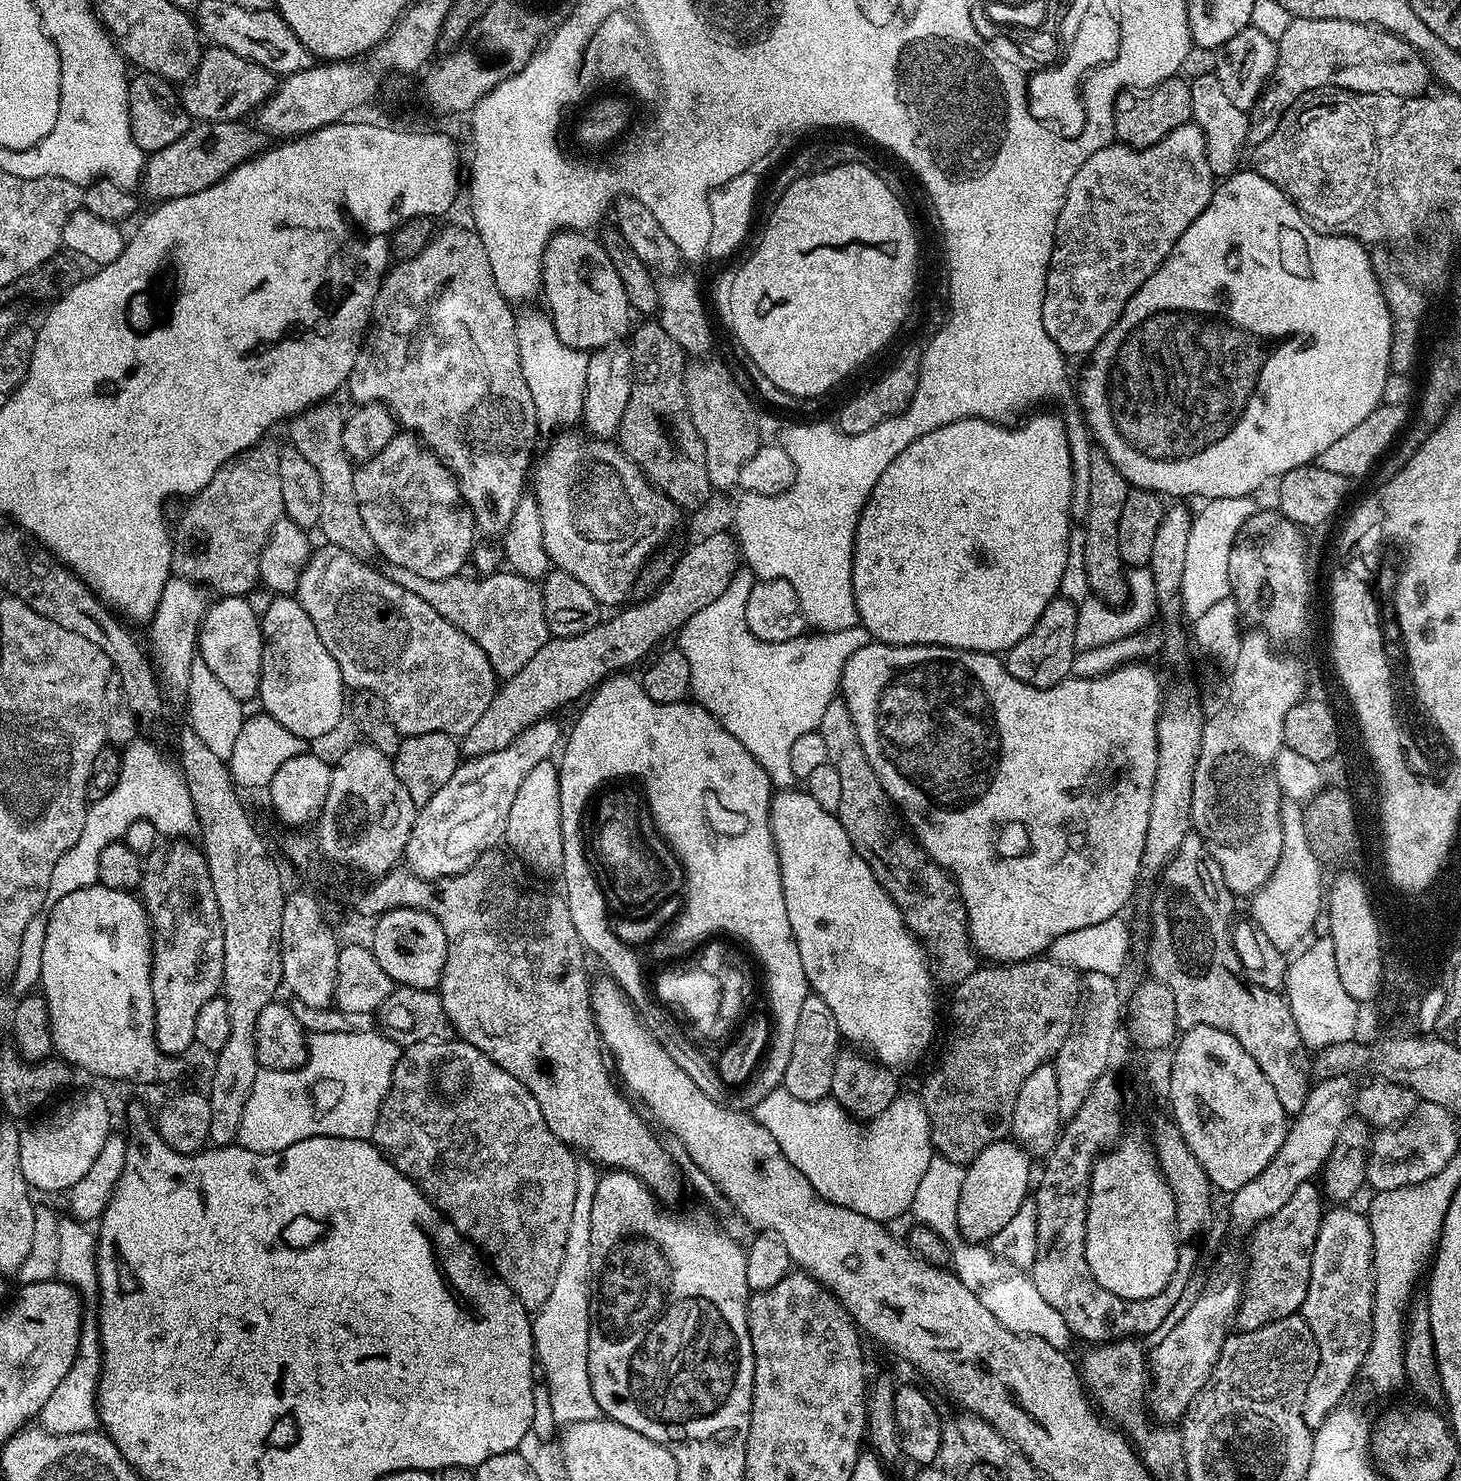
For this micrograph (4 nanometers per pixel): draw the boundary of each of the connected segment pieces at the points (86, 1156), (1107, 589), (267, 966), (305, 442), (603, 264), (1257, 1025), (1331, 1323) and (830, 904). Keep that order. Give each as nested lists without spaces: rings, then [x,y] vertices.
[[[88,1090],[80,1092],[60,1103],[46,1118],[30,1128],[24,1128],[20,1134],[19,1157],[22,1174],[29,1187],[35,1191],[66,1192],[73,1184],[90,1170],[91,1163],[98,1158],[99,1151],[105,1146],[106,1138],[112,1135],[112,1114],[107,1100],[98,1092]]]
[[[1099,447],[1090,450],[1090,510],[1082,522],[1085,534],[1086,575],[1091,595],[1100,597],[1105,603],[1116,606],[1129,599],[1125,580],[1126,566],[1118,554],[1118,518],[1122,518],[1122,505],[1130,485],[1126,477],[1110,462],[1110,458]]]
[[[184,726],[180,732],[178,767],[184,773],[184,781],[196,807],[196,819],[200,822],[198,836],[204,839],[202,851],[208,860],[224,927],[222,995],[230,1006],[230,1039],[220,1052],[215,1053],[212,1081],[206,1087],[210,1102],[208,1144],[224,1148],[236,1140],[246,1101],[250,1099],[250,1090],[254,1090],[254,1078],[262,1070],[254,1046],[258,1014],[277,999],[276,991],[282,988],[280,931],[286,889],[280,868],[268,853],[267,842],[260,837],[255,822],[248,817],[236,793],[238,788],[229,765],[218,758],[198,734],[194,734],[191,726]]]
[[[332,402],[316,404],[305,412],[299,412],[292,417],[287,425],[291,447],[296,448],[306,462],[314,466],[322,484],[322,504],[319,507],[317,520],[318,531],[324,535],[327,543],[346,550],[355,560],[372,562],[378,553],[366,526],[362,522],[362,514],[358,510],[358,502],[354,494],[353,461],[348,459],[346,450],[342,446],[342,430],[344,429],[345,413],[339,412]]]
[[[571,230],[554,233],[544,251],[540,282],[542,300],[548,303],[554,330],[566,346],[591,354],[629,335],[630,309],[626,290],[622,290],[622,278],[618,278],[618,270],[614,270],[595,235]]]
[[[1190,834],[1182,846],[1172,855],[1172,860],[1155,881],[1156,893],[1152,896],[1152,933],[1148,936],[1148,968],[1151,979],[1164,984],[1174,994],[1176,1027],[1183,1030],[1194,1026],[1214,1026],[1230,1034],[1258,1062],[1262,1074],[1270,1078],[1270,1086],[1278,1093],[1285,1113],[1298,1114],[1308,1097],[1310,1087],[1310,1060],[1302,1053],[1306,1045],[1300,1039],[1298,1026],[1294,1026],[1294,1014],[1290,1014],[1287,999],[1279,991],[1251,988],[1242,978],[1240,962],[1232,945],[1232,891],[1224,884],[1218,862],[1208,853],[1203,840]]]
[[[1336,1206],[1325,1211],[1320,1222],[1318,1238],[1312,1251],[1310,1266],[1310,1282],[1306,1290],[1306,1298],[1302,1315],[1310,1326],[1310,1334],[1314,1334],[1314,1342],[1318,1342],[1318,1366],[1314,1370],[1314,1378],[1310,1378],[1310,1386],[1306,1386],[1306,1402],[1302,1402],[1302,1418],[1310,1429],[1317,1429],[1338,1405],[1345,1402],[1352,1383],[1361,1375],[1361,1368],[1371,1344],[1372,1338],[1372,1299],[1375,1294],[1375,1282],[1372,1271],[1372,1234],[1367,1215],[1363,1211],[1355,1212],[1352,1206]]]
[[[780,790],[772,796],[770,822],[778,854],[778,871],[782,874],[784,919],[790,922],[792,936],[798,942],[800,967],[806,970],[809,989],[815,995],[820,996],[822,1002],[826,1002],[826,1006],[830,1006],[830,1010],[834,1010],[834,1022],[838,1022],[841,1037],[847,1043],[849,1040],[850,1043],[857,1044],[857,1046],[852,1046],[871,1054],[879,1063],[885,1064],[893,1070],[901,1070],[900,1068],[906,1067],[907,1064],[914,1063],[931,1046],[932,1039],[936,1036],[936,991],[938,988],[932,979],[932,971],[928,968],[928,958],[924,955],[923,944],[906,926],[898,906],[892,901],[890,894],[886,894],[886,890],[880,885],[878,878],[874,878],[874,874],[870,870],[870,866],[866,866],[862,854],[858,854],[858,850],[854,850],[846,830],[840,824],[840,817],[835,812],[822,810],[822,806],[818,806],[818,802],[814,802],[814,798],[806,790]]]

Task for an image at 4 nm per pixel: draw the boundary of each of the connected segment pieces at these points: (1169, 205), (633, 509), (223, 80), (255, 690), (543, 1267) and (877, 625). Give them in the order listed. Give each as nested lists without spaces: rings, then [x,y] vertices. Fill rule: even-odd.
[[[1194,122],[1178,126],[1149,148],[1127,148],[1113,142],[1082,162],[1058,214],[1042,302],[1042,326],[1065,357],[1084,358],[1094,351],[1110,326],[1118,322],[1126,302],[1162,266],[1194,218],[1206,210],[1213,191],[1214,177],[1210,162],[1206,162],[1206,138]]]
[[[572,430],[565,436],[560,436],[548,448],[548,453],[544,457],[535,461],[534,467],[530,472],[530,488],[538,502],[538,510],[541,511],[542,516],[542,542],[544,549],[548,555],[549,561],[559,571],[566,574],[574,574],[574,578],[578,578],[578,582],[582,582],[582,586],[586,586],[586,590],[590,590],[590,594],[594,594],[594,598],[601,606],[608,606],[608,604],[616,604],[620,606],[625,603],[624,600],[635,589],[636,578],[640,575],[641,568],[648,563],[650,557],[657,551],[656,548],[672,531],[676,528],[676,519],[682,516],[681,509],[677,508],[676,503],[668,496],[663,496],[661,492],[656,489],[653,484],[645,478],[644,473],[640,471],[640,467],[632,461],[629,456],[624,455],[615,443],[609,442],[604,438],[587,438],[583,440],[580,436],[575,436]],[[588,536],[616,536],[613,540],[591,540]]]
[[[208,46],[203,49],[195,72],[183,85],[179,93],[181,104],[188,111],[189,117],[196,122],[217,124],[223,120],[237,122],[245,119],[244,115],[255,113],[260,105],[271,98],[276,90],[278,78],[270,70],[230,54],[230,50]]]
[[[220,596],[217,604],[207,609],[204,621],[200,624],[198,637],[198,656],[206,662],[211,673],[226,686],[238,701],[255,701],[260,690],[260,667],[262,666],[262,650],[264,649],[264,635],[260,629],[261,617],[252,609],[251,599],[242,596]]]
[[[449,1038],[447,1040],[423,1040],[417,1044],[409,1044],[401,1051],[398,1062],[394,1068],[392,1075],[392,1085],[386,1094],[386,1098],[380,1107],[378,1114],[378,1122],[374,1126],[372,1135],[370,1137],[371,1143],[375,1144],[385,1156],[388,1157],[390,1163],[397,1168],[405,1178],[414,1181],[420,1193],[429,1200],[432,1205],[438,1209],[447,1220],[450,1220],[455,1228],[463,1234],[464,1239],[472,1245],[473,1248],[479,1250],[486,1257],[487,1263],[490,1265],[491,1271],[499,1276],[500,1281],[513,1292],[517,1298],[524,1303],[524,1307],[529,1310],[538,1310],[550,1298],[550,1292],[554,1290],[554,1281],[558,1279],[558,1270],[562,1266],[562,1254],[566,1254],[566,1242],[570,1238],[570,1218],[574,1218],[574,1194],[578,1190],[578,1178],[576,1177],[576,1166],[578,1163],[577,1157],[574,1158],[573,1149],[564,1144],[554,1133],[550,1130],[550,1126],[546,1126],[546,1118],[542,1118],[542,1110],[538,1106],[538,1102],[530,1094],[530,1090],[526,1090],[526,1086],[522,1086],[522,1082],[518,1082],[518,1078],[514,1078],[506,1070],[502,1070],[502,1066],[498,1066],[486,1054],[482,1054],[482,1050],[478,1050],[474,1046],[470,1046],[466,1041],[459,1038]]]
[[[1039,412],[1032,414],[1037,414],[1037,416],[1029,415],[1027,417],[1029,420],[1021,428],[1004,428],[1008,426],[994,420],[955,420],[950,422],[950,426],[942,426],[938,430],[930,430],[930,434],[922,434],[922,438],[910,442],[910,446],[906,446],[906,450],[902,450],[902,454],[898,454],[894,458],[894,462],[890,462],[890,466],[886,466],[886,470],[882,470],[882,478],[878,478],[878,482],[866,502],[866,506],[860,511],[856,537],[854,538],[854,550],[852,551],[854,602],[860,615],[859,623],[868,631],[868,635],[873,641],[881,644],[937,644],[939,648],[957,648],[967,652],[1004,654],[1018,642],[1022,642],[1022,638],[1026,638],[1026,634],[1030,634],[1030,630],[1034,630],[1034,622],[1038,622],[1038,618],[1042,618],[1042,610],[1046,610],[1046,606],[1051,600],[1057,599],[1060,583],[1062,582],[1062,572],[1065,569],[1067,560],[1068,535],[1070,533],[1072,455],[1070,454],[1070,442],[1066,442],[1066,424],[1063,419],[1059,415],[1055,416],[1052,412]]]

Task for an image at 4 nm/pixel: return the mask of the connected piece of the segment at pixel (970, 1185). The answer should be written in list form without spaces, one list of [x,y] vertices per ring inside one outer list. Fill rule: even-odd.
[[[1005,1138],[986,1146],[986,1150],[967,1165],[956,1207],[956,1227],[963,1239],[970,1244],[982,1244],[1018,1214],[1022,1202],[1030,1196],[1030,1185],[1034,1180],[1032,1163],[1033,1157],[1015,1139]]]

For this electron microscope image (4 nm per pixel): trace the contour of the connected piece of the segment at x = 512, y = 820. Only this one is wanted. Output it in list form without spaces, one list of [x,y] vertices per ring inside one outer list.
[[[551,759],[538,762],[522,786],[518,786],[518,795],[510,805],[510,818],[506,818],[504,840],[530,867],[544,876],[563,873],[564,851],[562,850],[562,802],[558,802],[560,785],[559,767]]]

